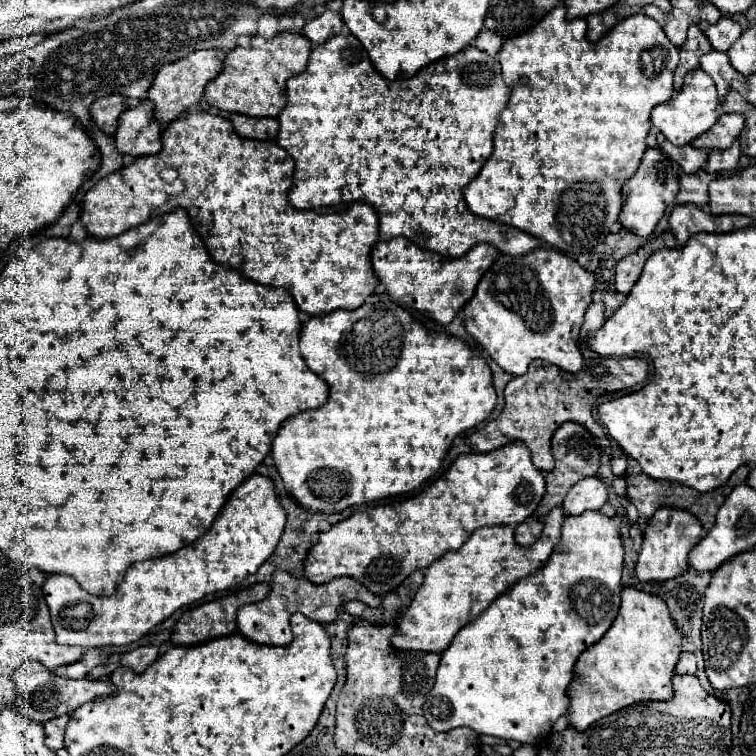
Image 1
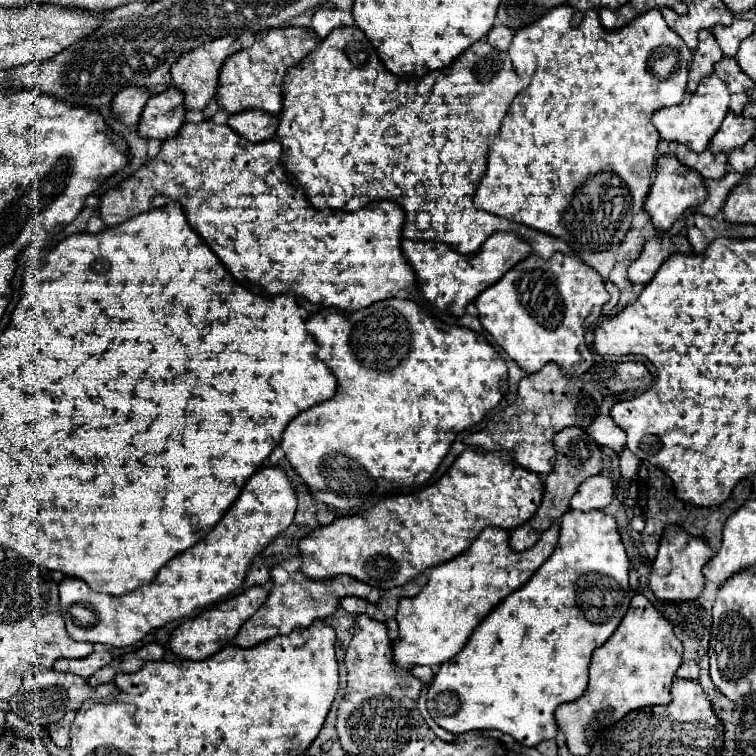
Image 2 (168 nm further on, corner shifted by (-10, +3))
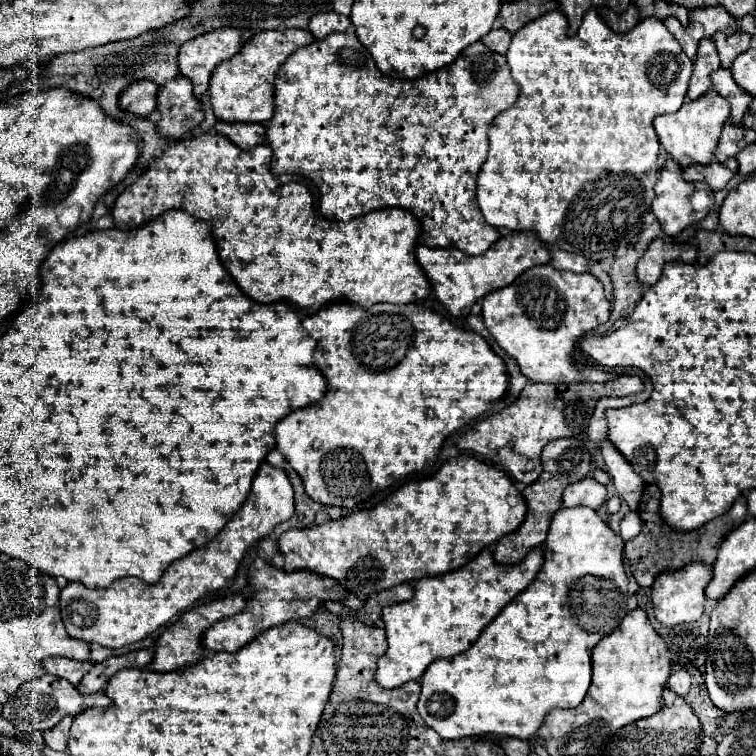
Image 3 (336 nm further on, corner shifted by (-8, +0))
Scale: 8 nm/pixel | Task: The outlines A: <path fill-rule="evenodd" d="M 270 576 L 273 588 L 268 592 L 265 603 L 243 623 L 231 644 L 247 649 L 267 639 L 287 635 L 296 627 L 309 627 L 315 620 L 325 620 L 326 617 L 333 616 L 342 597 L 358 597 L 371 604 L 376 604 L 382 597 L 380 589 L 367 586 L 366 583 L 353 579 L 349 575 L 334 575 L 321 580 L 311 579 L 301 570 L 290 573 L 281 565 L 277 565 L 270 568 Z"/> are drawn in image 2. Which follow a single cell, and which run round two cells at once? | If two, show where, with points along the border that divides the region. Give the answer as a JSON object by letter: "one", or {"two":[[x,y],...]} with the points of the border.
{"A":"one"}

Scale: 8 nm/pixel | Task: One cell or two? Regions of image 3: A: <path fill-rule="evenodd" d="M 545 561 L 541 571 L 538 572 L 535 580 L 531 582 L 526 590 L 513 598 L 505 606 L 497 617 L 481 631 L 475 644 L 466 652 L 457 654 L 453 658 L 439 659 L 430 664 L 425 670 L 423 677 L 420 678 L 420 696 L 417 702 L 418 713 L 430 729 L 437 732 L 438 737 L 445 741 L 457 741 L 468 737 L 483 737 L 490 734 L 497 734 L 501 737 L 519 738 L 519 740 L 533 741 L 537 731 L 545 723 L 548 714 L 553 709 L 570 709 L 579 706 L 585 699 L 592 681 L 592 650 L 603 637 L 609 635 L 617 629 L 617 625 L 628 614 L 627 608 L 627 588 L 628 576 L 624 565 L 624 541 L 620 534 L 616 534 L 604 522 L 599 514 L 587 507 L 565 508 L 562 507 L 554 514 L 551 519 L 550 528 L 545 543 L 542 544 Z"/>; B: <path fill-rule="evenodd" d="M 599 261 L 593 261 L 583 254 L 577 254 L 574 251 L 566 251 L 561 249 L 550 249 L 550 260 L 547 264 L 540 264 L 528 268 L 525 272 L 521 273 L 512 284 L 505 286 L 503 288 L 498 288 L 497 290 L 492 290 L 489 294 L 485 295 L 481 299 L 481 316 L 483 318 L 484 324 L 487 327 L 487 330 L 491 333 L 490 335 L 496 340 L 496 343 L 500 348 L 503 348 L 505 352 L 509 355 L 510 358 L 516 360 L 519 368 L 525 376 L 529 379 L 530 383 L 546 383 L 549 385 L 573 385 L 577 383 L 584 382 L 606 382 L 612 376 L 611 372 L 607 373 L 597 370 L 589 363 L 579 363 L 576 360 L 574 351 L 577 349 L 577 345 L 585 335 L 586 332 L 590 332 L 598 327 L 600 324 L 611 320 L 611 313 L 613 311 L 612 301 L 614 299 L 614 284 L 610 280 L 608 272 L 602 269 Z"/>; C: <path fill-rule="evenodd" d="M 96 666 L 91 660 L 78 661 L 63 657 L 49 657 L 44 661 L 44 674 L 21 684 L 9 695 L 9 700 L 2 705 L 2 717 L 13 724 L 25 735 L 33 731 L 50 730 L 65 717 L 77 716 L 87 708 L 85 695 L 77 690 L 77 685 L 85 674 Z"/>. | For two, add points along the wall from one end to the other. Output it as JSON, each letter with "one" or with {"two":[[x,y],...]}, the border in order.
{"A":"one","B":{"two":[[548,263],[558,269],[590,273],[602,283],[604,293],[611,301]]},"C":{"two":[[44,673],[64,677],[75,687]]}}

